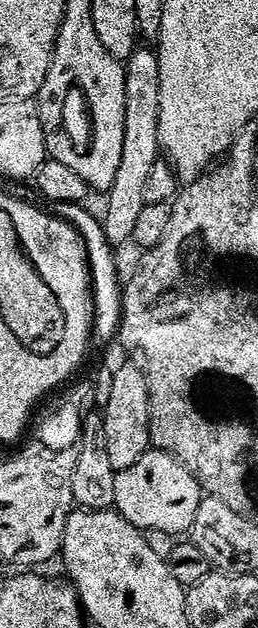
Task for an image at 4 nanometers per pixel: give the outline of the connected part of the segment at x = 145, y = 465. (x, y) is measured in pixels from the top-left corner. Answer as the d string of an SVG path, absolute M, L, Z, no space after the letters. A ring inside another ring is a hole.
M150 448L130 468L117 470L114 476L114 500L112 506L122 517L134 524L138 529L146 531L150 528L162 528L162 532L170 532L180 536L191 531L194 512L198 512L198 504L202 497L200 482L183 462L164 450Z

